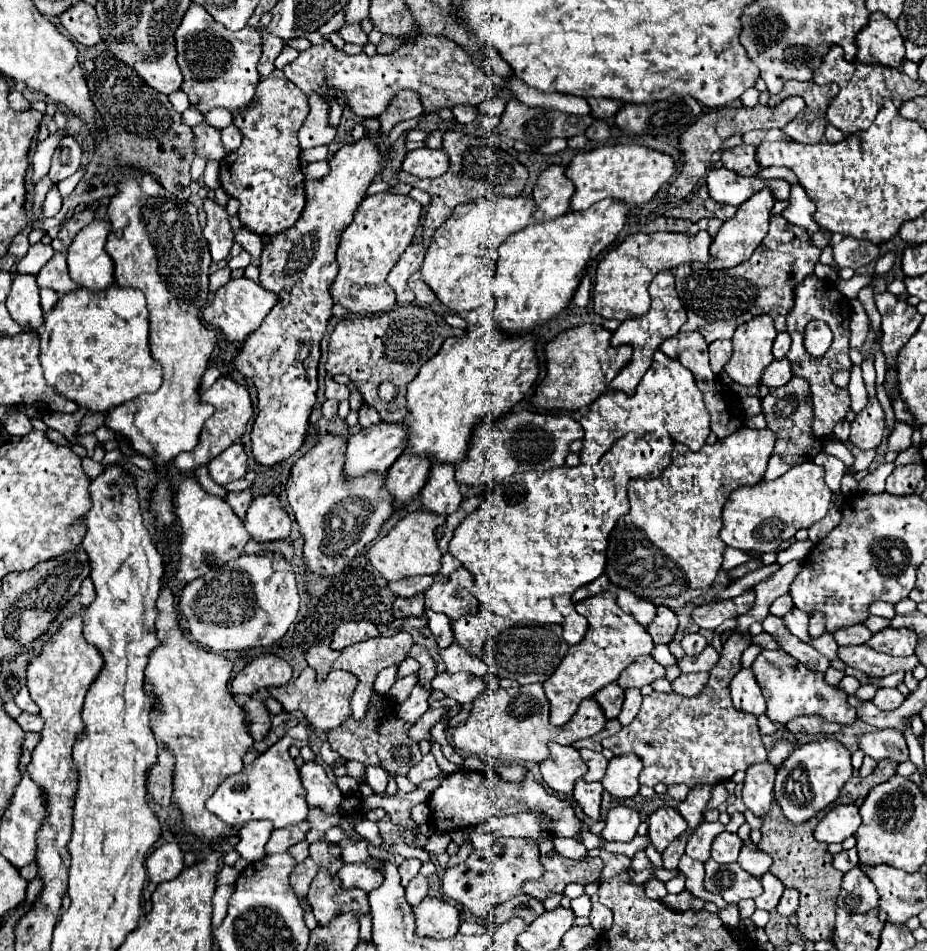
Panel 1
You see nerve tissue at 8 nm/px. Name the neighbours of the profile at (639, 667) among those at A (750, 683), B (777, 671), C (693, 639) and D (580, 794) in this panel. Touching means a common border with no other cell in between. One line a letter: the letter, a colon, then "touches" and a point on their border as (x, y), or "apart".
A: apart
B: apart
C: apart
D: apart

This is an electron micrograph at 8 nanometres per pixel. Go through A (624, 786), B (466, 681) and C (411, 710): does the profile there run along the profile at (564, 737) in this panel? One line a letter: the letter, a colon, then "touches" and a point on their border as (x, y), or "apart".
A: apart
B: touches (477, 696)
C: apart

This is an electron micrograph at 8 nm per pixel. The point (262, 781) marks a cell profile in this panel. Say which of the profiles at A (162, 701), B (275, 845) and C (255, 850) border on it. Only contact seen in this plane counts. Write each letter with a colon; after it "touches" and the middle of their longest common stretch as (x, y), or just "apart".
A: touches (213, 793)
B: touches (282, 828)
C: touches (261, 819)

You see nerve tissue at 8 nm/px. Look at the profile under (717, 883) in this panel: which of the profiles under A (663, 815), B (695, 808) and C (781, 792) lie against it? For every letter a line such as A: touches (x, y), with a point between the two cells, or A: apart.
A: apart
B: apart
C: apart

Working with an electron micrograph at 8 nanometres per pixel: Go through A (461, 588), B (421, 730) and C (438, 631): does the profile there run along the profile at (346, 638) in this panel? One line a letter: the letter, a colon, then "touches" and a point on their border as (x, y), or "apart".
A: apart
B: apart
C: apart

